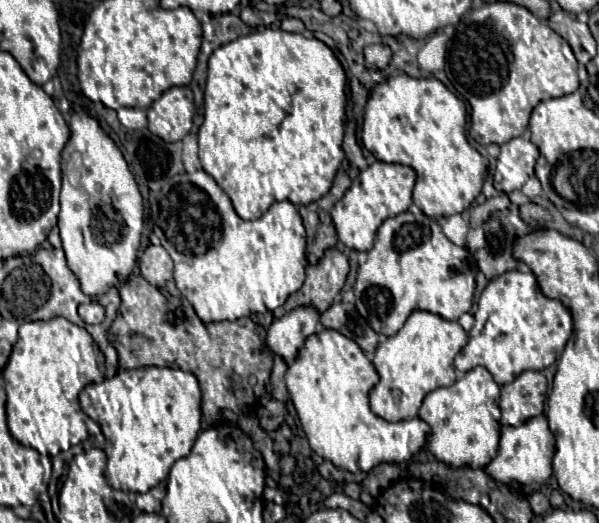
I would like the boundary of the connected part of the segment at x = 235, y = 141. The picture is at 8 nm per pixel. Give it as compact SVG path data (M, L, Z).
M272 28L236 38L208 58L204 122L197 133L200 164L230 196L236 214L244 220L260 218L274 201L289 200L295 206L308 206L332 188L342 162L344 106L346 72L334 52L318 38Z

